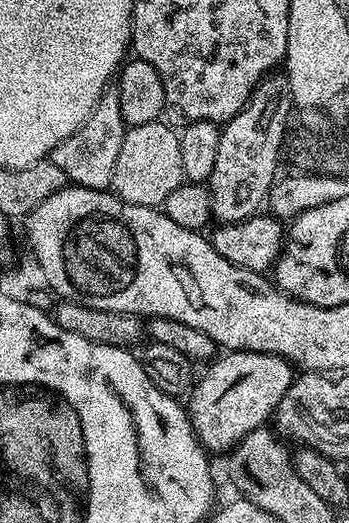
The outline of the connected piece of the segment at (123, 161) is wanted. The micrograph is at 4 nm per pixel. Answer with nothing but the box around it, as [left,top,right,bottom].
[111,122,186,208]

